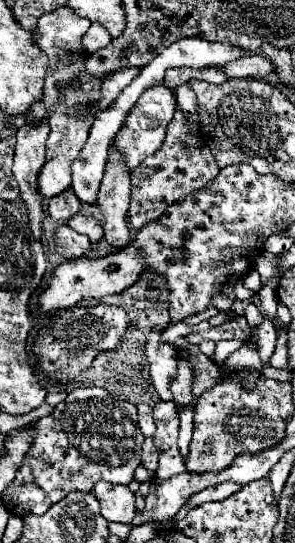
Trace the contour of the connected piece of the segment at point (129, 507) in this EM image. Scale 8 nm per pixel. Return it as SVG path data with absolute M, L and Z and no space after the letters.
M107 481L95 483L91 495L97 497L101 505L101 515L107 521L115 523L131 523L135 515L135 495L127 485L113 485Z

